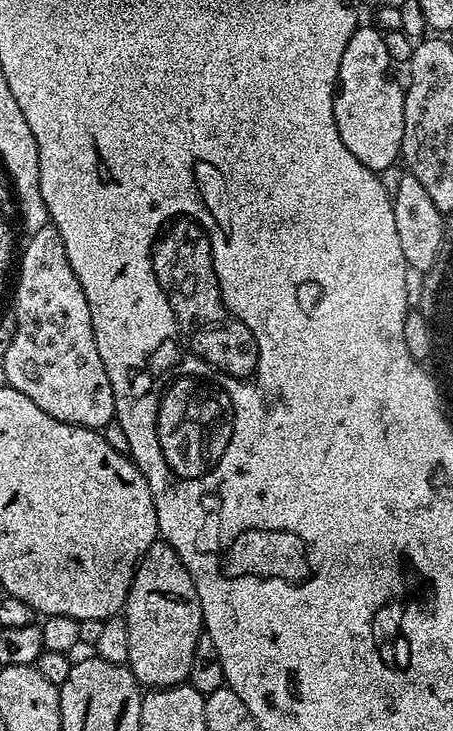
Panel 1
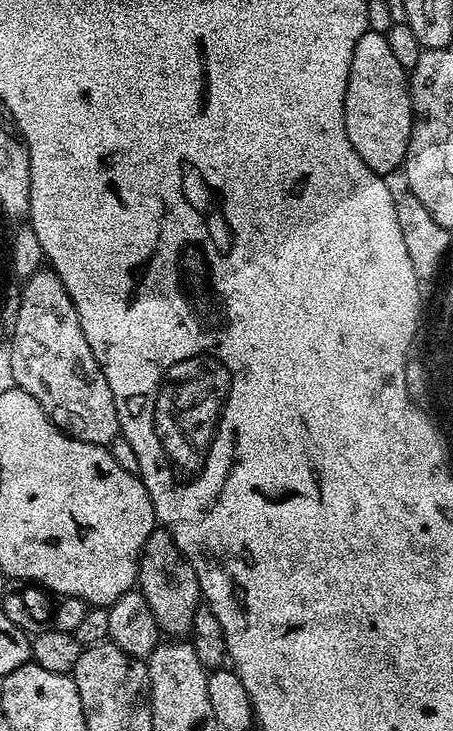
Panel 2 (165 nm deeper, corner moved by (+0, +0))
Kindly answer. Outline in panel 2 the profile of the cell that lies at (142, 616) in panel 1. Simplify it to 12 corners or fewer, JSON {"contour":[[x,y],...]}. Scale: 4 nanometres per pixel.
{"contour":[[163,526],[140,551],[138,591],[165,637],[191,633],[198,578]]}

